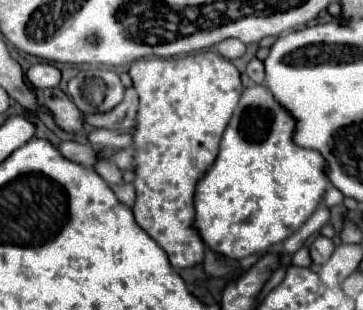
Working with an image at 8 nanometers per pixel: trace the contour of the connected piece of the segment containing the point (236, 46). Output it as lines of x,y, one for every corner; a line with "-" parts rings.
225,39
217,45
217,51
225,57
225,59
237,59
245,53
245,45
239,39

